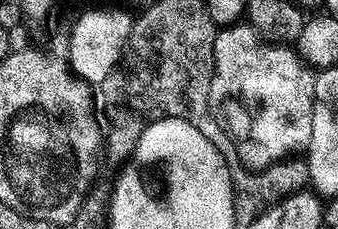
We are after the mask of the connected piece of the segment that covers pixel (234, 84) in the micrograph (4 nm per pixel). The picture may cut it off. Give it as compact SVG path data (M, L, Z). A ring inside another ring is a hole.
M241 23L225 26L217 32L214 39L214 63L216 67L212 70L208 97L220 125L227 131L238 151L243 168L264 171L269 165L279 165L285 159L307 150L312 130L312 96L316 73L304 64L295 48L265 43L249 24Z

